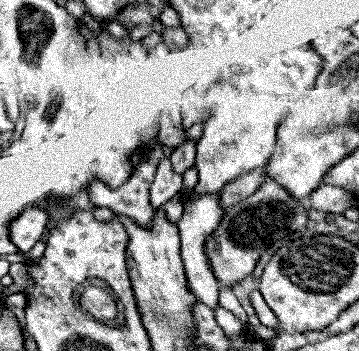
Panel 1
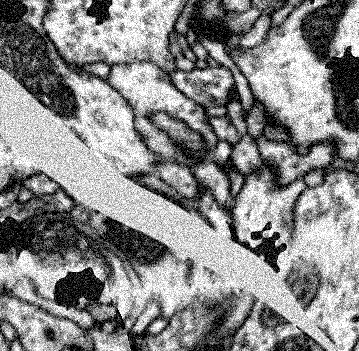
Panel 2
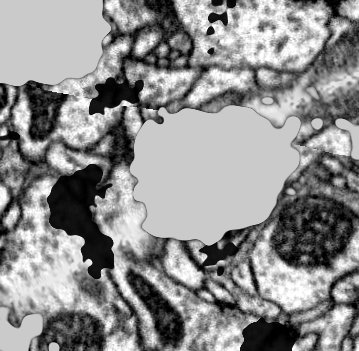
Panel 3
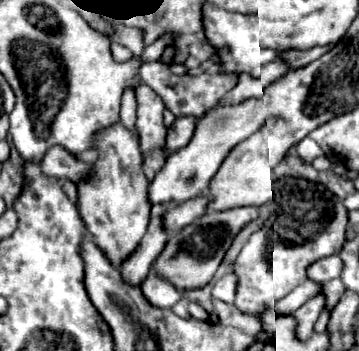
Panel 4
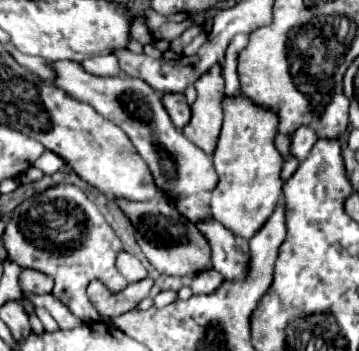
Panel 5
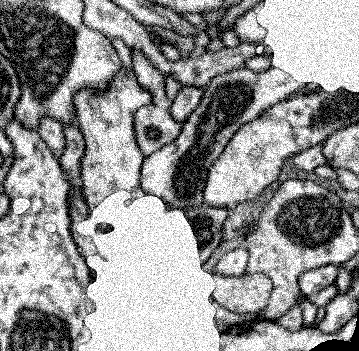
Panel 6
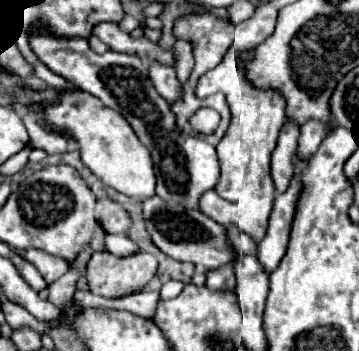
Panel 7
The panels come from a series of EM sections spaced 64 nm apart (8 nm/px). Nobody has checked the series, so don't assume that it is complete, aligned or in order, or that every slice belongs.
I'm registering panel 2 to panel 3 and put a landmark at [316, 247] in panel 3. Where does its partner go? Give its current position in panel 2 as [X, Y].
[54, 250]

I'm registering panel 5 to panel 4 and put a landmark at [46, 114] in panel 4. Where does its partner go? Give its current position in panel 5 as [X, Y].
[314, 98]

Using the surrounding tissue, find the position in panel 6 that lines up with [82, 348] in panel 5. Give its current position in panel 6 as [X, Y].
[276, 348]

